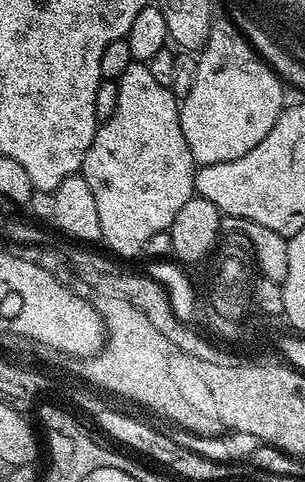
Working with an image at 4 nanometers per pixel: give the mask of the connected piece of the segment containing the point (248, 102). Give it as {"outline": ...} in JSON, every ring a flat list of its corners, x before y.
{"outline":[[230,22,212,23,209,38,203,43,201,55,198,57,197,78,193,90,182,97,179,105,179,121,181,134,185,134,185,142,189,142,189,150,193,154,196,165,216,164,217,162,233,162,233,158,241,158,241,154,249,154,283,113,285,101,283,90,285,84,255,51,253,45]]}

